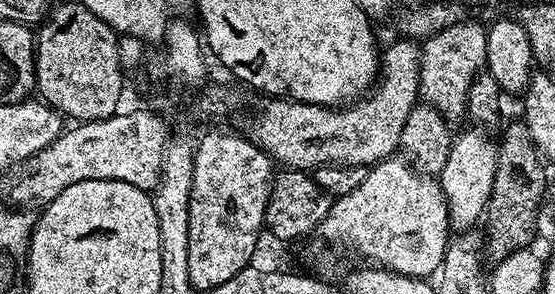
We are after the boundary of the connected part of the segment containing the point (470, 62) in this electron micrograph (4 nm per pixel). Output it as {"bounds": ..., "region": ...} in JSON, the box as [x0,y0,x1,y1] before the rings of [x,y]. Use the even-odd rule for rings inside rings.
{"bounds":[419,19,487,123],"region":[[[462,19],[451,27],[424,38],[419,63],[420,100],[435,107],[435,111],[445,116],[446,121],[456,123],[461,116],[466,116],[469,88],[475,75],[486,68],[486,59],[487,29],[477,21]]]}

